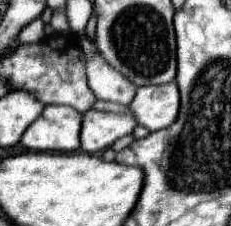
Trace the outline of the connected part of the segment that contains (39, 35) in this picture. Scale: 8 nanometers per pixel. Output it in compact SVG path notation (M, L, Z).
M36 19L36 21L32 21L32 25L22 29L18 41L22 45L32 45L32 43L44 41L44 23L42 23L42 19Z

